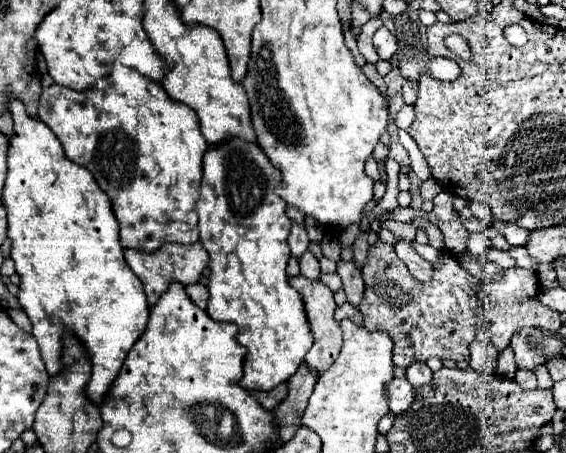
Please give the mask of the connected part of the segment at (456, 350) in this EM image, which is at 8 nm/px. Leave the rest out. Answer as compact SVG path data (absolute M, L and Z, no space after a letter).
M378 240L370 246L368 260L362 266L366 284L360 312L368 330L388 332L394 342L394 364L408 368L412 362L426 362L428 358L468 360L471 342L486 342L486 326L480 324L480 284L488 282L466 272L450 252L440 254L442 264L434 270L430 282L418 282L396 256L394 244Z

